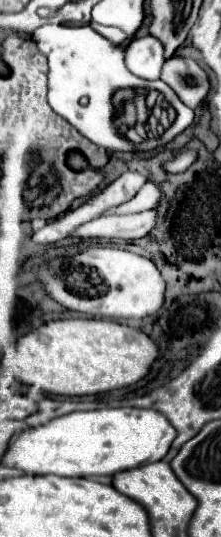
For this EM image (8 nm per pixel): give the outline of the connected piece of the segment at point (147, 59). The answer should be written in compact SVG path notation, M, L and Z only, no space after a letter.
M155 37L133 39L125 51L125 63L127 69L133 71L133 75L147 81L155 81L159 79L161 67L165 63L163 45Z

